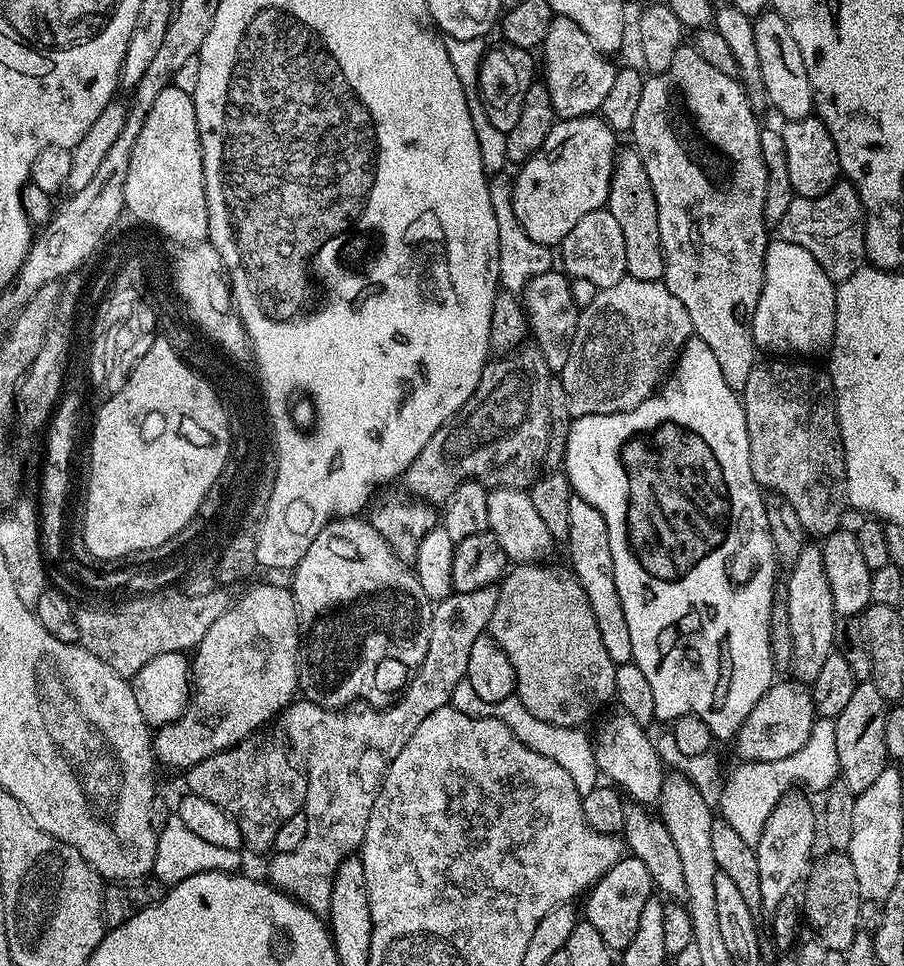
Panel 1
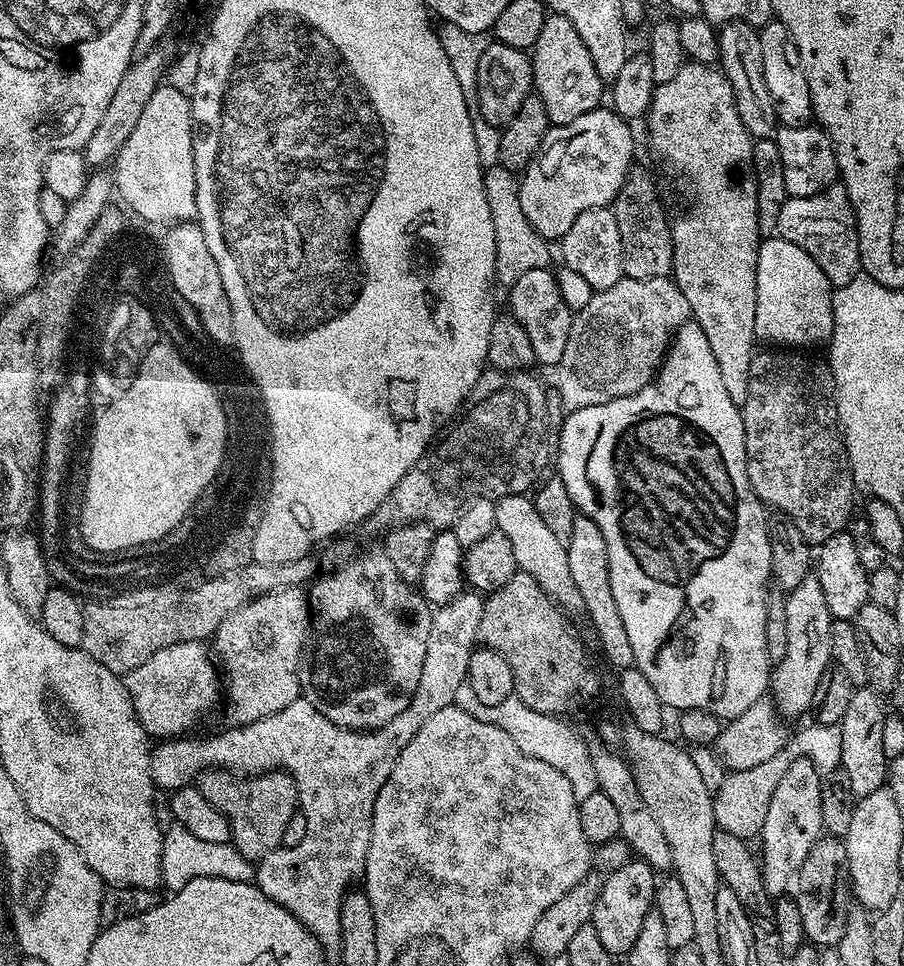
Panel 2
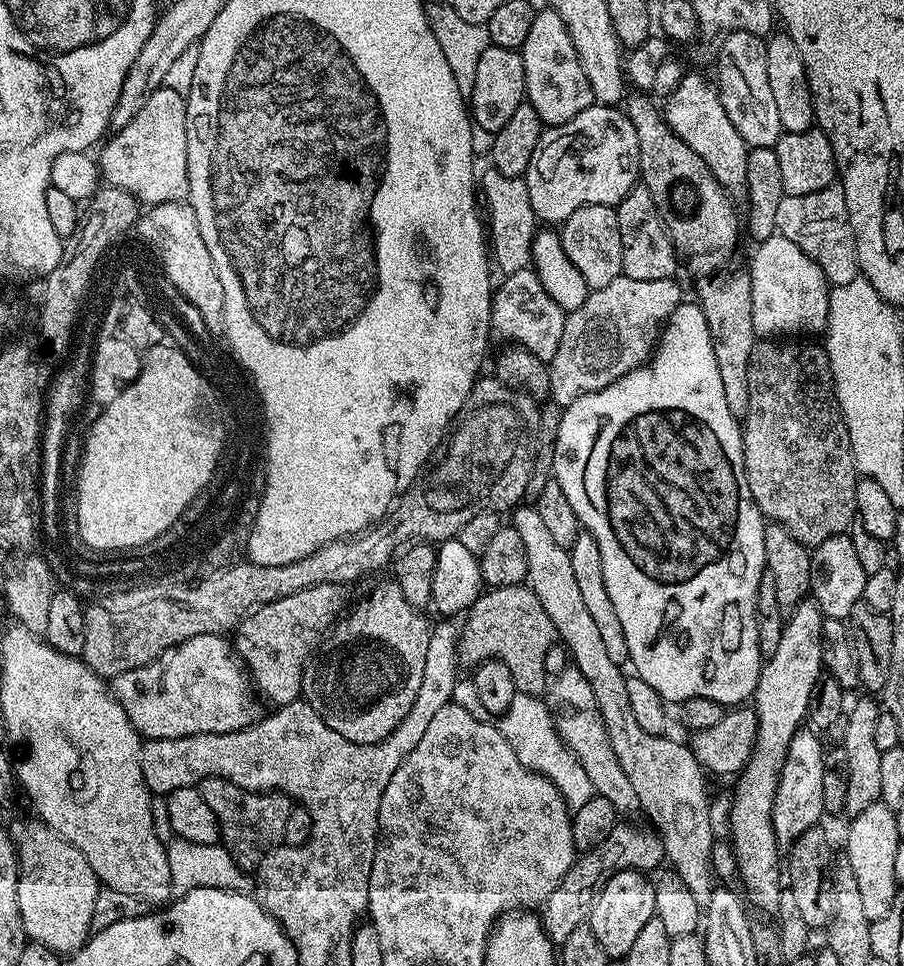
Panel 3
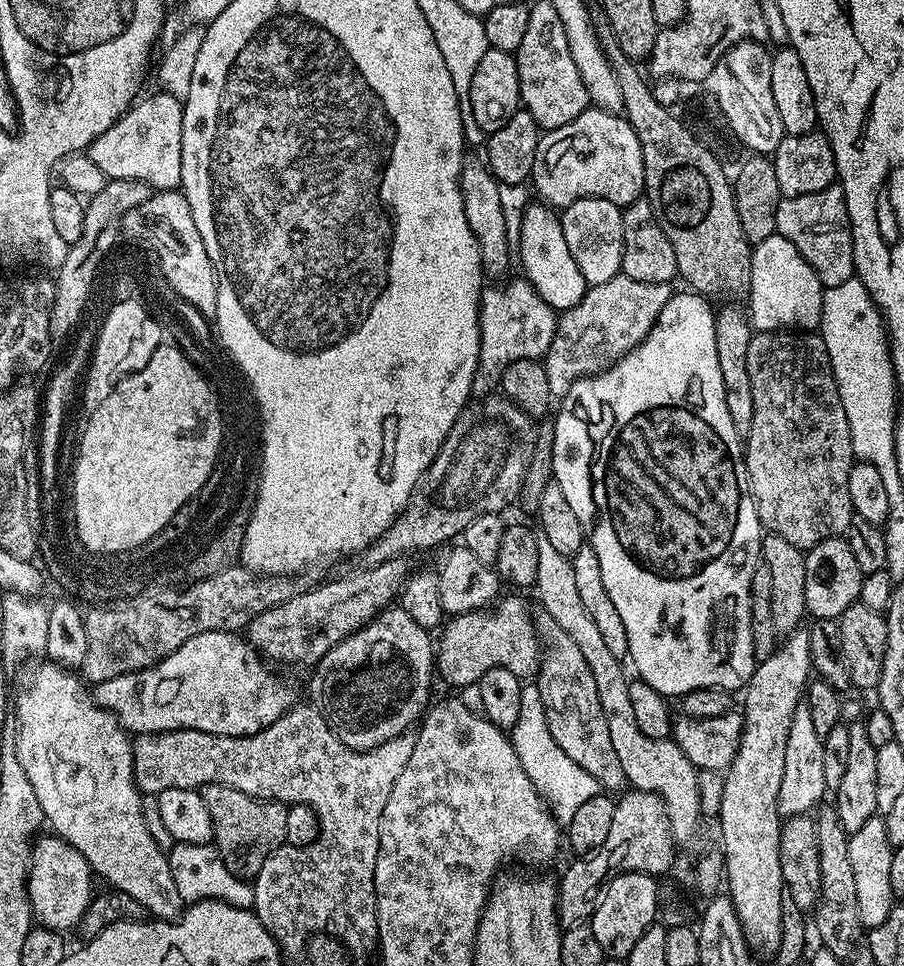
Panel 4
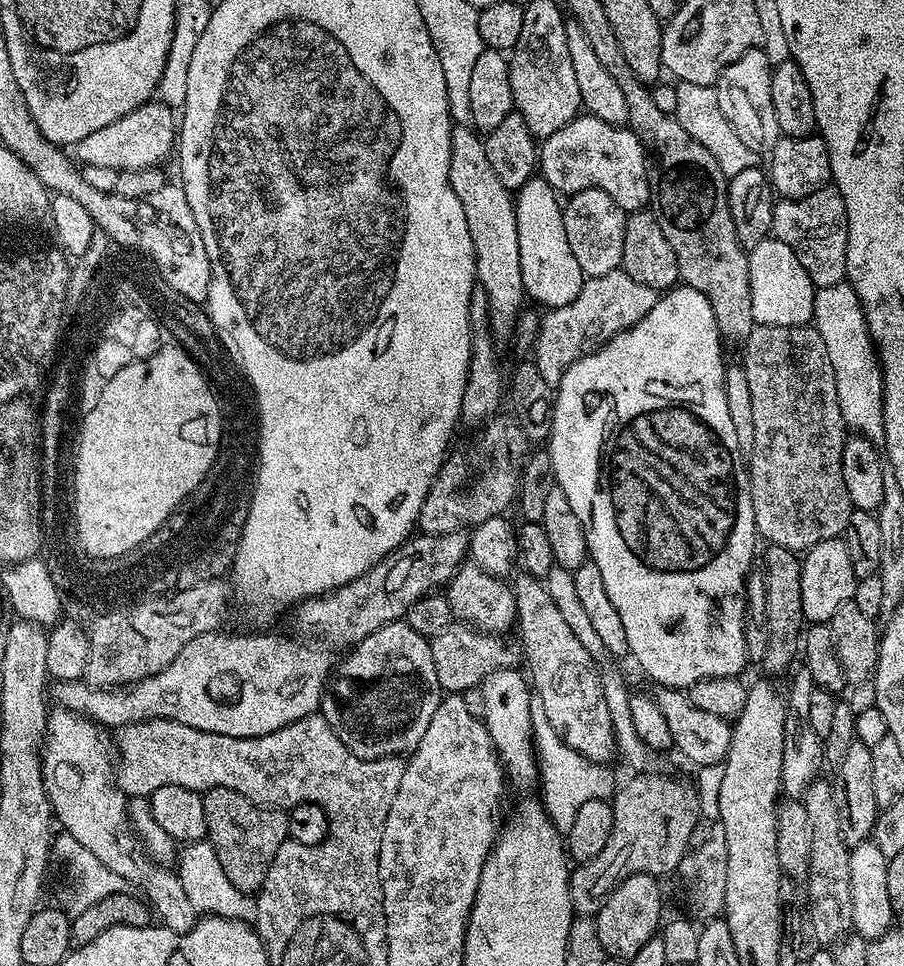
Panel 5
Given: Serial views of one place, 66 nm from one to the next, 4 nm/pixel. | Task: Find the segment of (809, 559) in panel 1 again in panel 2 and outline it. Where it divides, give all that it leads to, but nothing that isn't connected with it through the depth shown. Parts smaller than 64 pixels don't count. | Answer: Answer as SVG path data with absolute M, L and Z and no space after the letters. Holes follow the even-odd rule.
M814 574L802 578L798 586L787 593L786 650L785 656L770 672L770 699L781 717L796 716L812 708L814 690L822 682L822 674L832 664L830 654L830 626L834 617L826 606L826 594L822 594L822 582Z

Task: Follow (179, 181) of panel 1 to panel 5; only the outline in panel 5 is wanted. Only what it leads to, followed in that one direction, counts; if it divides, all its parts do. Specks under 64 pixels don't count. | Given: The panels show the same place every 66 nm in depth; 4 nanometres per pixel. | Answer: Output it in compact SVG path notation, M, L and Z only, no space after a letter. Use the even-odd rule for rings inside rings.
M159 102L143 104L130 114L118 118L94 134L86 134L74 146L74 156L83 166L106 166L115 172L133 172L139 168L154 168L163 165L168 155L173 155L178 144L178 116L173 109Z

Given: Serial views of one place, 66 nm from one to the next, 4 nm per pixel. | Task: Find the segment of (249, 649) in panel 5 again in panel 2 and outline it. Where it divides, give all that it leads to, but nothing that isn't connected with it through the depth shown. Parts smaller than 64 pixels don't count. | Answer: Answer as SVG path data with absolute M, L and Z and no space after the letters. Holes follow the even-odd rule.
M198 640L178 642L174 646L158 650L153 656L146 658L142 666L126 673L123 681L138 722L142 722L142 726L152 738L180 738L191 733L188 731L215 706L216 699L219 696L221 699L222 696L222 680L218 675L217 665L210 655L209 645Z

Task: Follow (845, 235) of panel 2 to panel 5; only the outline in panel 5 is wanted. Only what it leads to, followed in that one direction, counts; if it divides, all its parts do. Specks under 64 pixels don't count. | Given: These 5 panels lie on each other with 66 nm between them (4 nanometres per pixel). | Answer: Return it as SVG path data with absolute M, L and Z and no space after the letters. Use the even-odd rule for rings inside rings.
M835 186L814 190L814 194L806 194L806 198L777 199L772 206L771 235L794 250L815 288L845 283L848 215L846 202Z

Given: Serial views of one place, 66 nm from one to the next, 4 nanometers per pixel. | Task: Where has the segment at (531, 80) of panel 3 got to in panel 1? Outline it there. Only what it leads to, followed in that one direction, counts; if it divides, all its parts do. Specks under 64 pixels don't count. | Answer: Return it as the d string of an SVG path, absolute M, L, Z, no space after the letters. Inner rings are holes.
M553 15L542 45L543 52L542 83L548 88L557 117L572 120L575 116L599 113L602 102L606 102L606 94L610 94L610 86L614 86L618 68L608 61L611 59L606 58L605 53L597 50L586 34L582 34L582 26L565 16Z

